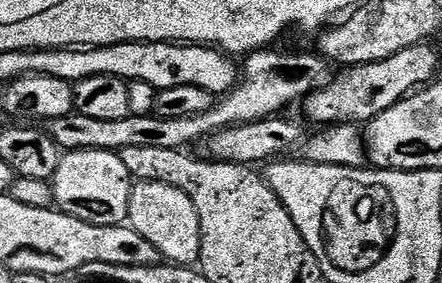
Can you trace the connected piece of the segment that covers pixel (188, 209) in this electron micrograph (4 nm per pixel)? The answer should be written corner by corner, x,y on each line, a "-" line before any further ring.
139,181
132,186
127,223
171,265
195,265
199,261
199,218
193,201
181,189
164,183

